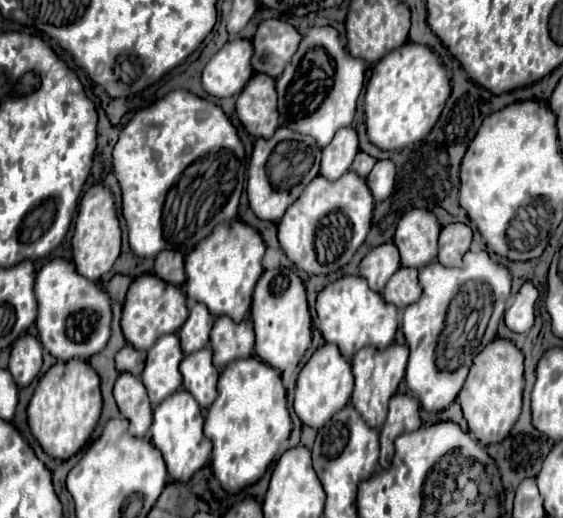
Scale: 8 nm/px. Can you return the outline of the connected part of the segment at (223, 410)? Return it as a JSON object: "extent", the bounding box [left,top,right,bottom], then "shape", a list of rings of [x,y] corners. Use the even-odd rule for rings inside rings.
{"extent":[203,356,291,492],"shape":[[[255,356],[229,362],[221,372],[217,398],[207,410],[203,432],[213,444],[211,466],[225,490],[239,492],[247,484],[257,482],[291,432],[287,396],[279,370]]]}

